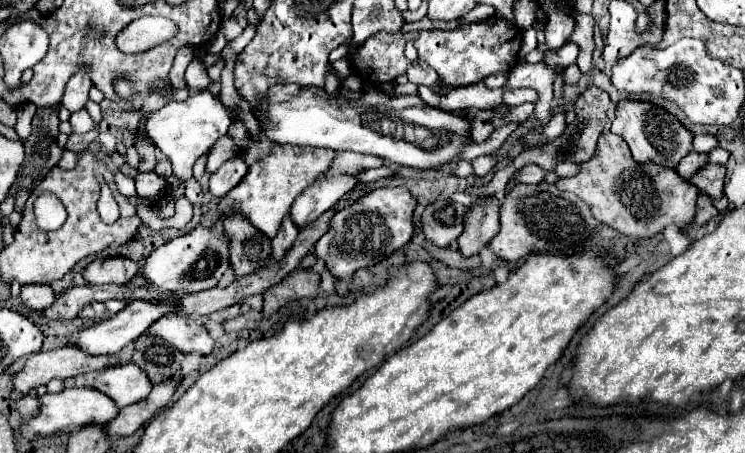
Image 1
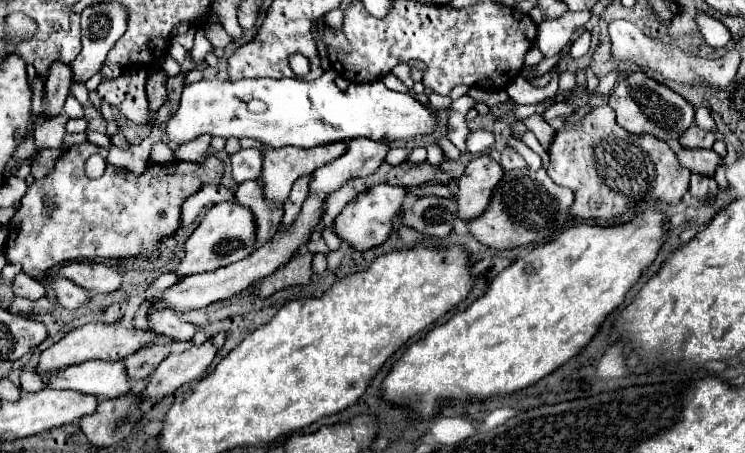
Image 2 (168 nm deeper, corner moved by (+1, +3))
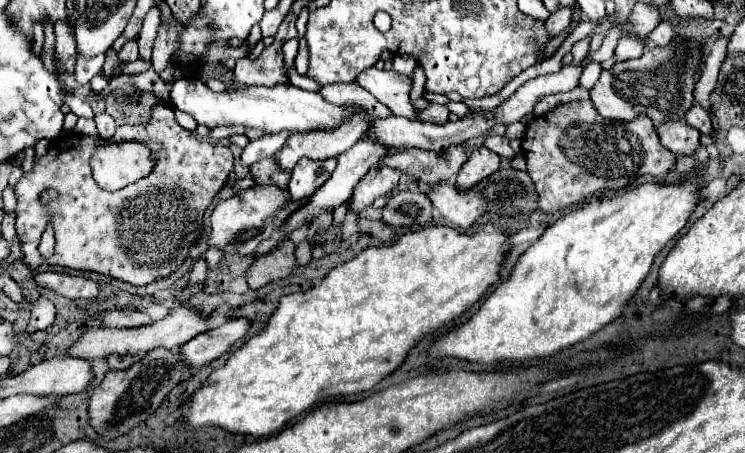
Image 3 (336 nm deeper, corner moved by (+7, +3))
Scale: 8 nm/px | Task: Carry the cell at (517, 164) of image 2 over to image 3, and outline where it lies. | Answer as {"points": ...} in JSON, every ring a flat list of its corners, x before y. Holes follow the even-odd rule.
{"points":[[488,135,486,141,484,141,484,145,486,145,490,151,498,153,500,157,508,157,508,159,514,157,514,151,512,151,512,147,510,147,510,139,506,139,506,137]]}

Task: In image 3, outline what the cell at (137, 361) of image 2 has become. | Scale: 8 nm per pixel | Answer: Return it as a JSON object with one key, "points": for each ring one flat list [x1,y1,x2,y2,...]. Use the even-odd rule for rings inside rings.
{"points":[[108,355,108,365,110,369,128,369,132,363,136,363,140,355]]}

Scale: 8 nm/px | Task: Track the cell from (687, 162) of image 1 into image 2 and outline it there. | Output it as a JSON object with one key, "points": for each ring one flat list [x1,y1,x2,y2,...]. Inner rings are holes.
{"points":[[692,125,682,137,680,137,680,145,682,147,704,147,704,149,712,149,712,143,716,141,714,133,706,133,702,129,698,129,696,125]]}

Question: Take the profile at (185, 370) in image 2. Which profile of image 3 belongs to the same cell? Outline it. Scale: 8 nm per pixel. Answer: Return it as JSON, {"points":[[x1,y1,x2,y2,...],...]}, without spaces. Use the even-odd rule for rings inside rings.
{"points":[[238,317,228,319,224,325,210,329,208,333,202,333,180,347,180,355,184,363,190,363,192,367,210,363,218,359,222,353,226,353,238,339,242,339,250,329,250,319]]}

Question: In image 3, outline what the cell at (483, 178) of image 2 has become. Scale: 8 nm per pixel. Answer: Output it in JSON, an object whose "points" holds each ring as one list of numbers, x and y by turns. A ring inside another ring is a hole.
{"points":[[476,147,476,149,472,149,466,163,462,165,456,185,462,191,470,189,478,181,482,181,488,175,492,175,494,171,498,171,498,167,500,167,500,157,494,151,490,151,488,147]]}

